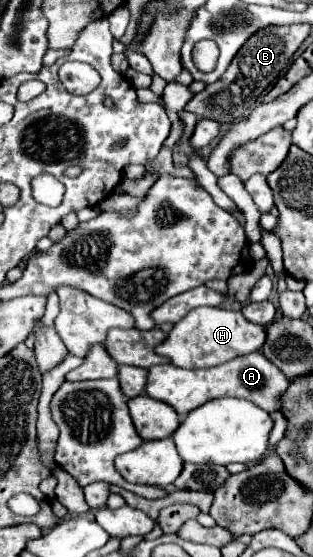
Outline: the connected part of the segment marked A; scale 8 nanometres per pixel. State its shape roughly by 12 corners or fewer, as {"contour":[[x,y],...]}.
{"contour":[[255,351],[209,369],[155,365],[145,393],[179,417],[217,397],[271,413],[289,379]]}

